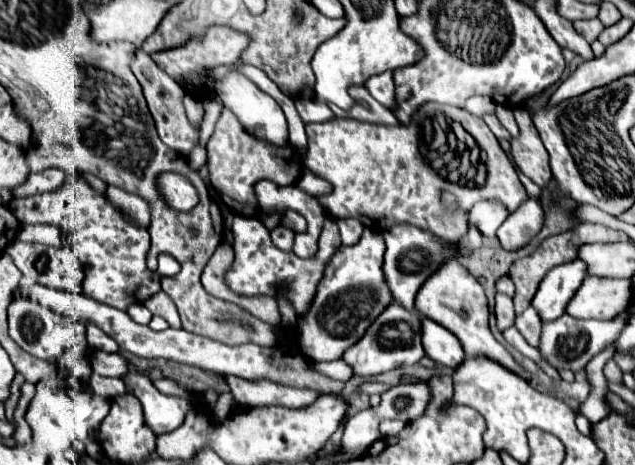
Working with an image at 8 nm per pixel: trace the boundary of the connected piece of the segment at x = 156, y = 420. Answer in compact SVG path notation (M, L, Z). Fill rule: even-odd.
M129 362L129 372L123 378L127 384L127 390L139 398L143 406L143 418L145 426L153 430L155 436L167 434L183 424L187 412L197 406L197 402L203 402L203 396L193 398L181 398L181 396L167 396L161 394L151 380L137 370L133 362Z

